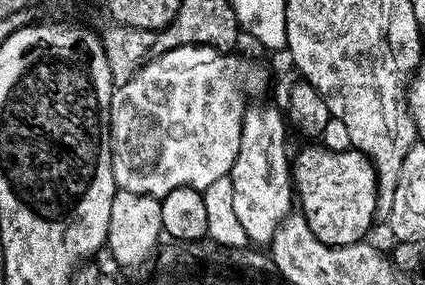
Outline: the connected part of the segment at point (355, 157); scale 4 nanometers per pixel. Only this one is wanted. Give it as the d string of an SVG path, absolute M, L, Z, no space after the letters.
M310 144L307 150L302 150L298 155L293 155L292 158L292 190L296 195L297 209L306 218L308 228L312 232L312 236L316 236L316 240L320 240L329 246L351 246L357 242L363 241L367 237L366 233L370 230L370 225L376 222L378 212L378 185L376 184L376 176L374 175L374 166L368 159L360 153L359 150L347 148L344 150L328 150L321 144Z

